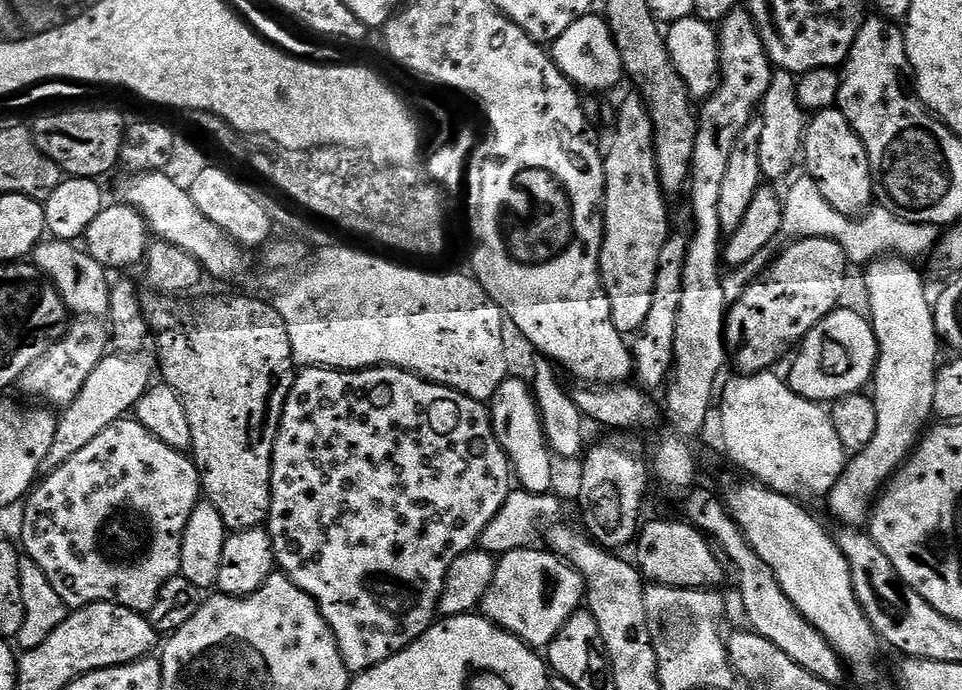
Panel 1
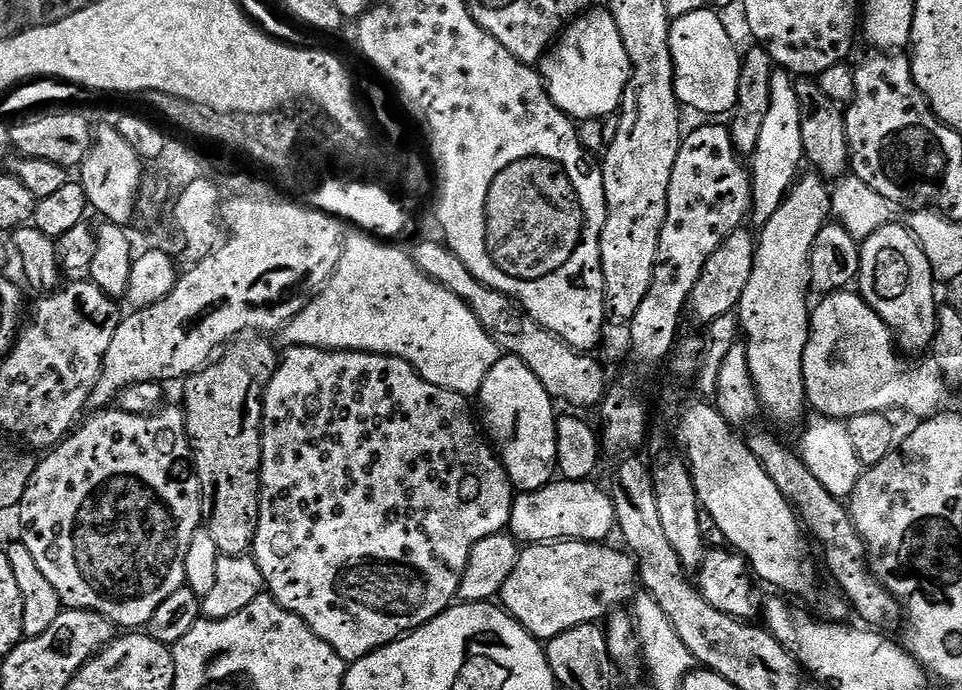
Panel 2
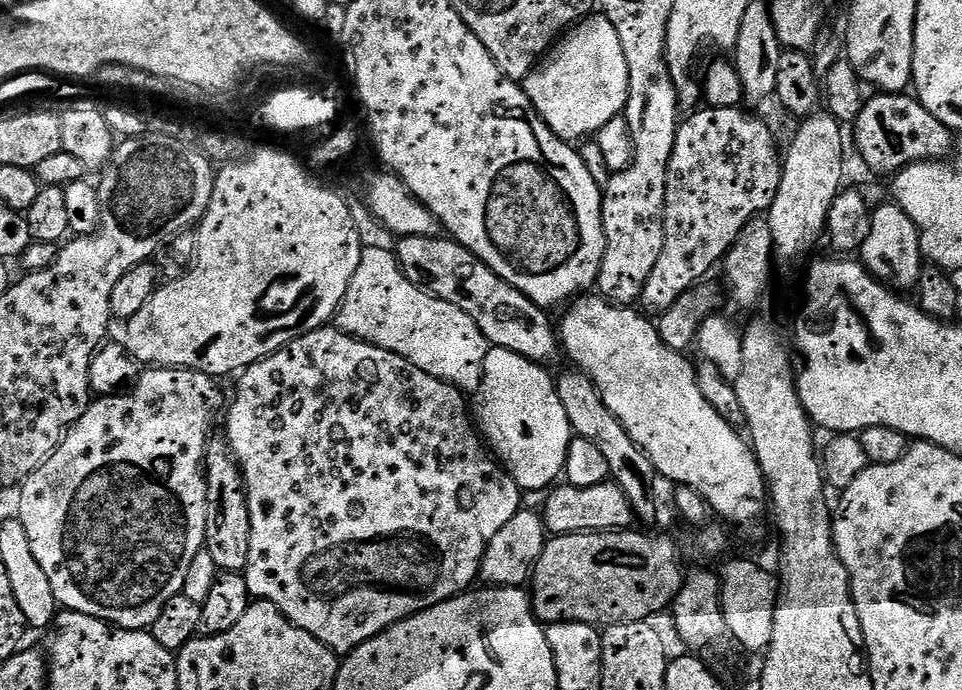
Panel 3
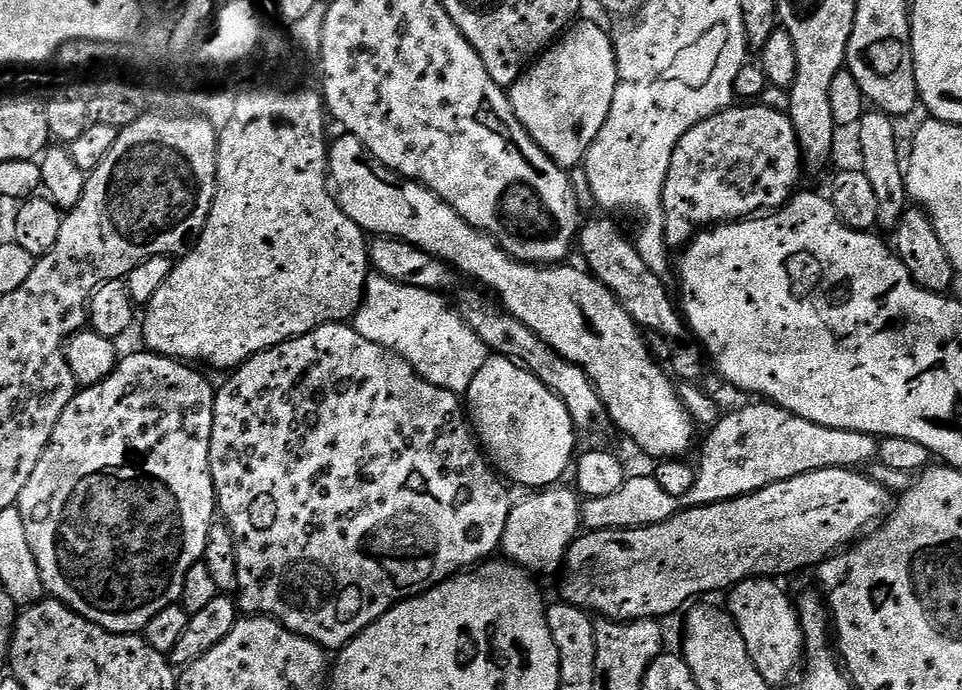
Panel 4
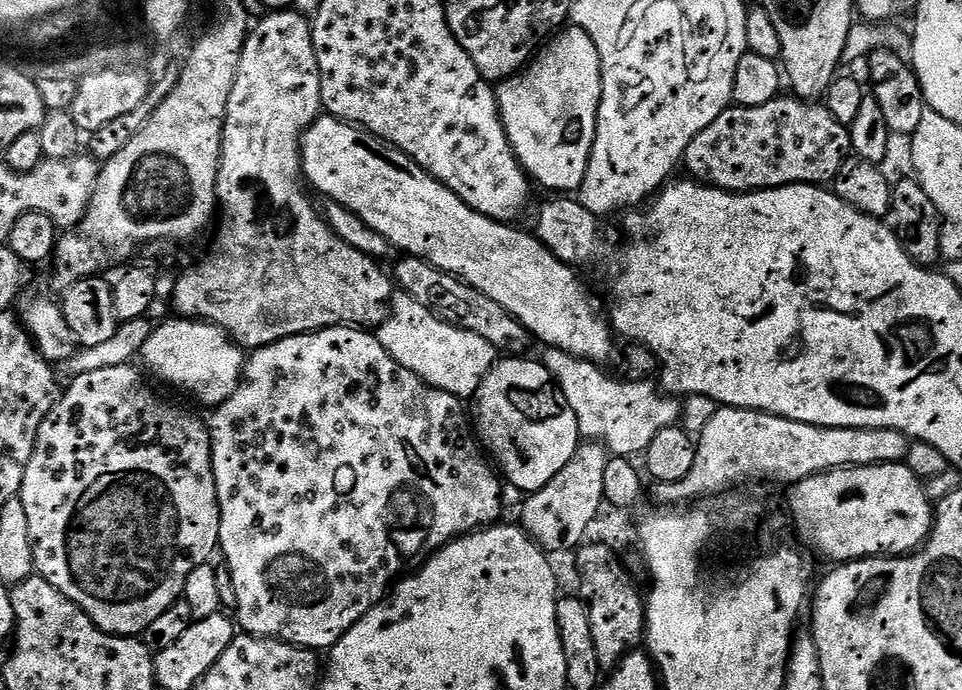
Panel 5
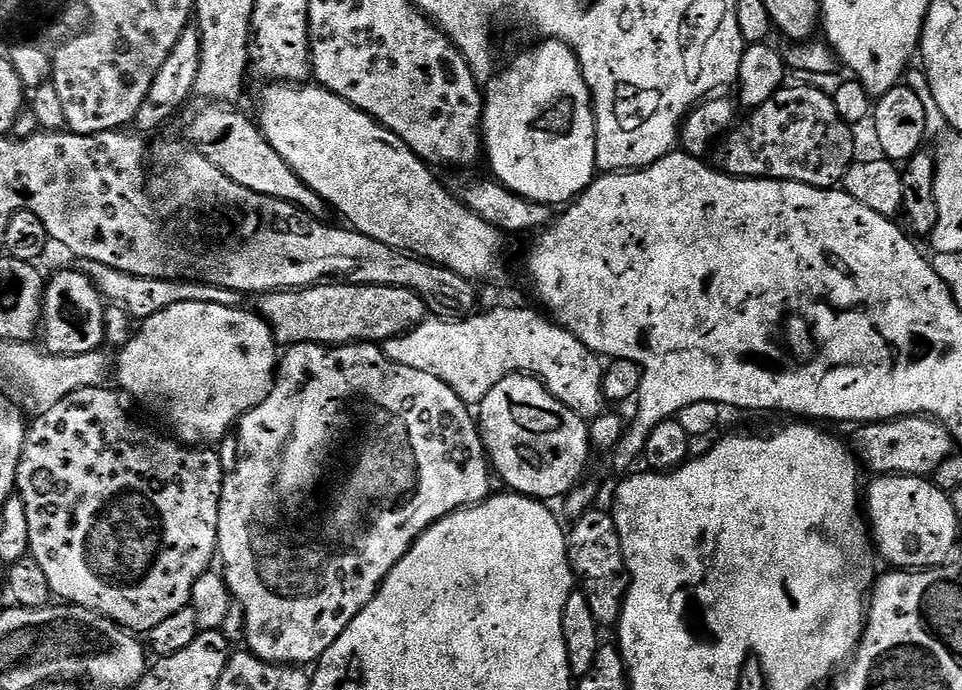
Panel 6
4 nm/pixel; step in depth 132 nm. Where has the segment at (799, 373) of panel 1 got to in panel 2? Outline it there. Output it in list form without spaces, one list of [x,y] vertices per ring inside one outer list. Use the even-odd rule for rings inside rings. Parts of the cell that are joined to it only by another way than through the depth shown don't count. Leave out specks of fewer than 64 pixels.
[[[841,290],[825,295],[820,305],[815,305],[818,317],[818,330],[808,336],[804,355],[804,391],[809,405],[817,413],[830,416],[833,420],[848,421],[854,414],[888,412],[901,408],[915,418],[927,418],[941,411],[946,385],[944,377],[936,369],[935,363],[907,364],[905,357],[898,351],[893,332],[882,318],[867,304],[856,290]]]

